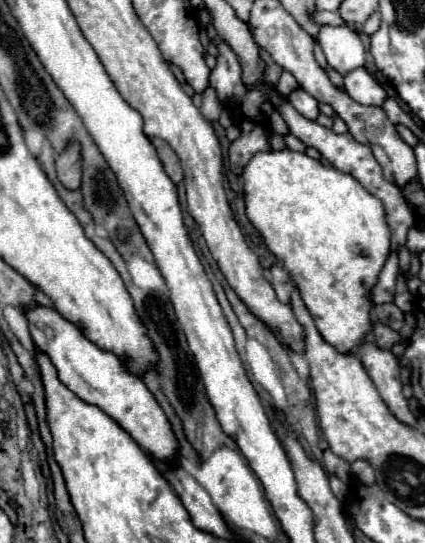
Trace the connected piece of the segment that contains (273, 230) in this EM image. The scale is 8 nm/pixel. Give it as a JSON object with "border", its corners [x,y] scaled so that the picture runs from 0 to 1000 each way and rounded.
{"border":[[[633,274],[600,282],[576,304],[567,330],[576,392],[586,407],[624,440],[628,459],[685,503],[751,613],[793,646],[835,646],[873,606],[868,536],[896,503],[920,455],[906,381],[887,363],[868,359],[831,326],[821,326],[821,319],[802,319],[788,308],[760,304],[736,289],[685,274]]]}

